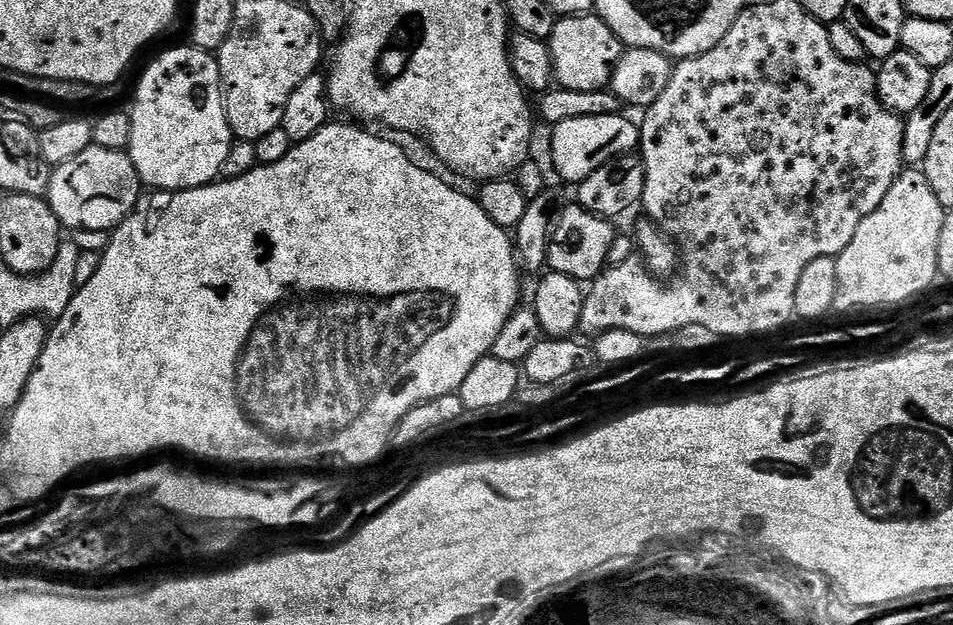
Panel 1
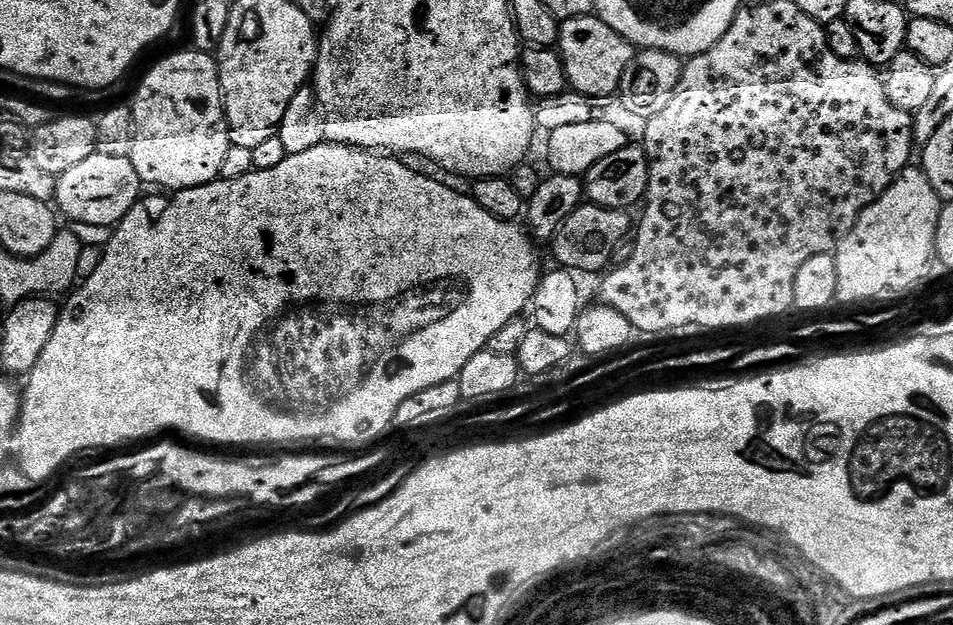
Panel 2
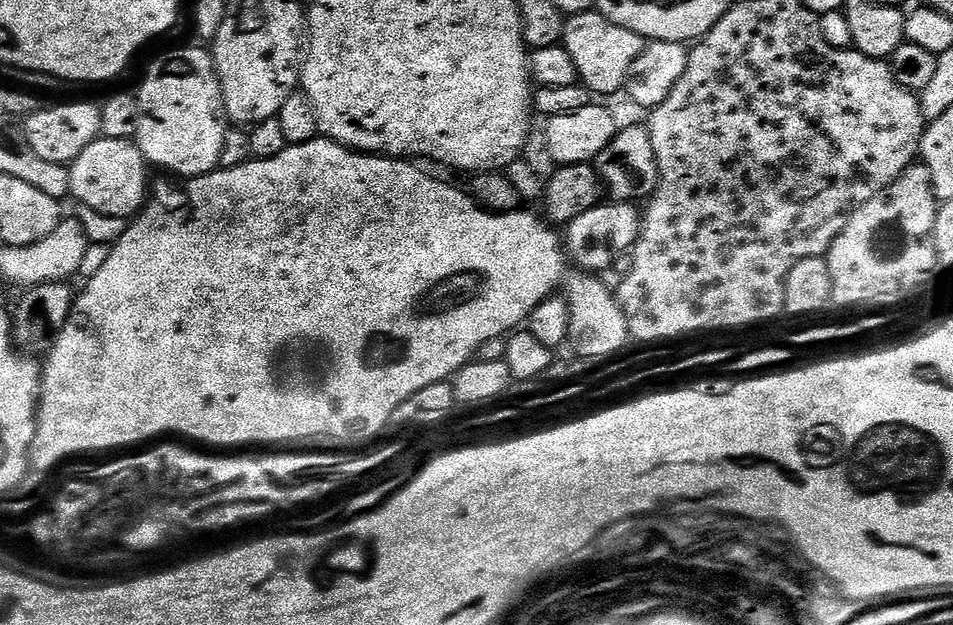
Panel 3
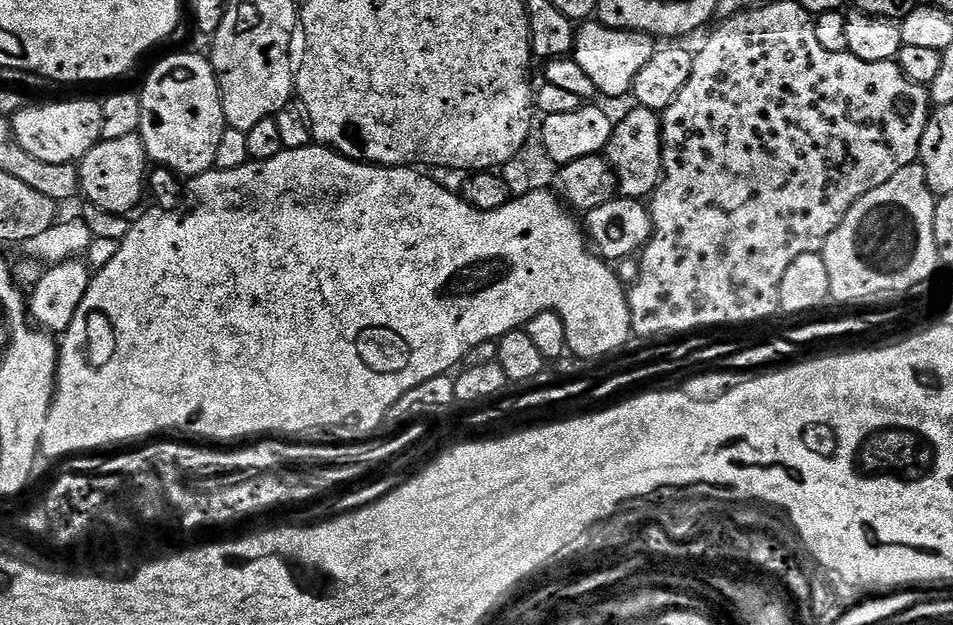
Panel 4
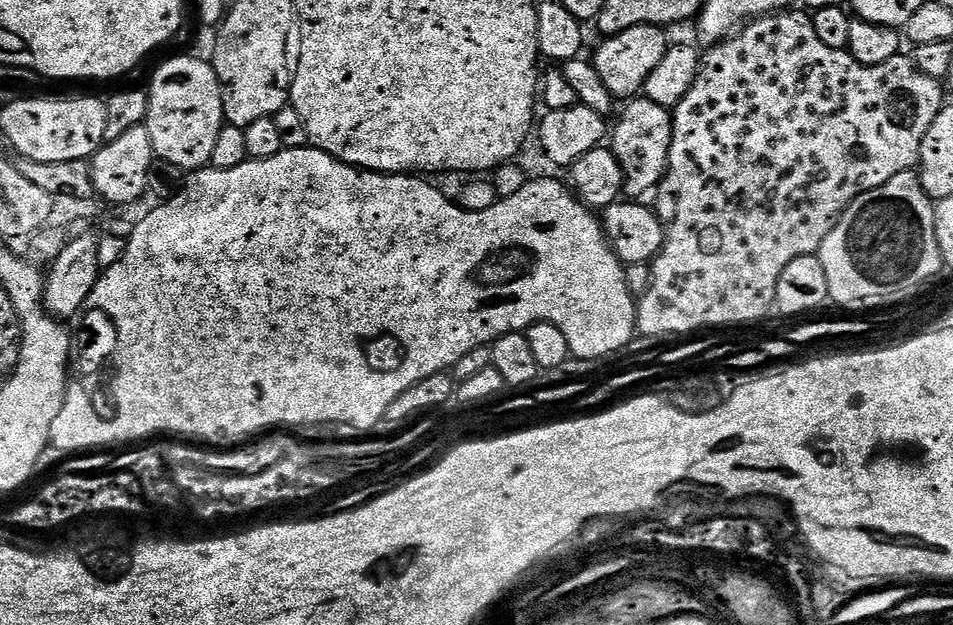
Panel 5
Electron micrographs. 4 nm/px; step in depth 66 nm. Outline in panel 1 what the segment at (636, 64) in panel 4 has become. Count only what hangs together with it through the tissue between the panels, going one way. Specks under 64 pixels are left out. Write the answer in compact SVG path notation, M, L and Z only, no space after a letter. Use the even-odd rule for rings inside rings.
M595 14L557 19L550 47L555 83L566 90L583 92L605 91L611 85L620 55L626 51L614 30L610 30L610 26L606 26L606 22Z

